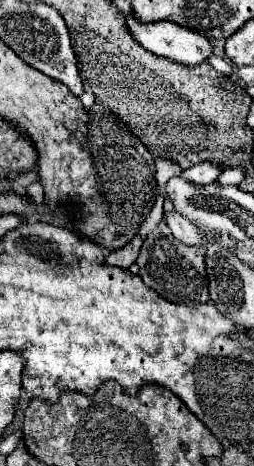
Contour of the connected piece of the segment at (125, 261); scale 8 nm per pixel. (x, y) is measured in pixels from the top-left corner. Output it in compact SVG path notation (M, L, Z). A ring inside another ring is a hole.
M136 235L136 237L134 237L134 239L124 247L124 249L112 251L112 253L106 257L106 263L108 263L108 265L114 265L114 267L128 269L128 267L138 259L140 247L142 247L142 237Z

